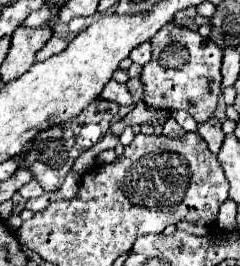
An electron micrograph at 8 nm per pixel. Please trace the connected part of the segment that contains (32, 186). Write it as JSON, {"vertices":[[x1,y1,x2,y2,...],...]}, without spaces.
{"vertices":[[32,180,32,182,28,182,26,186,22,186,22,188,18,190,18,194,20,194,22,198,30,200,30,198,38,198,38,196,42,196,44,190,42,190,42,186,40,186,36,180]]}

